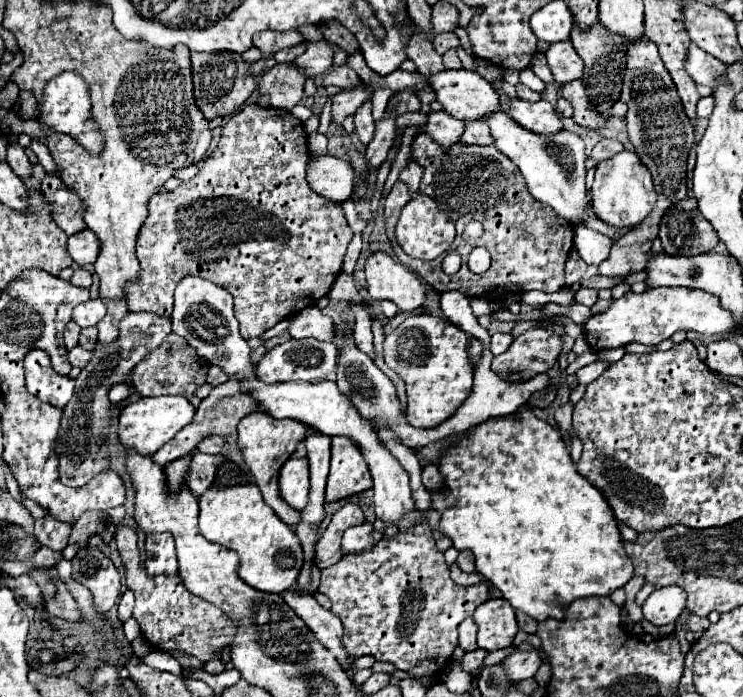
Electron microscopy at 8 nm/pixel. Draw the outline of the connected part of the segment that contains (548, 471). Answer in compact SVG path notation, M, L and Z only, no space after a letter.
M523 405L515 413L505 415L505 417L489 417L487 421L479 423L477 427L473 427L467 435L463 435L461 439L457 439L455 445L447 447L441 453L439 473L443 477L445 491L429 491L429 495L431 495L431 507L441 513L439 531L453 541L453 547L457 551L463 551L463 549L473 551L477 573L481 573L495 589L499 589L503 593L503 599L507 599L513 609L531 615L535 621L543 621L545 617L563 619L563 609L561 609L563 605L569 605L573 599L579 599L579 597L611 595L617 587L623 587L633 577L631 559L623 551L621 537L619 537L619 531L617 531L617 521L615 521L615 517L611 513L609 503L603 499L603 493L577 473L575 463L571 461L569 451L567 451L567 447L565 447L559 431L555 427L551 427L547 421L535 417L529 407Z

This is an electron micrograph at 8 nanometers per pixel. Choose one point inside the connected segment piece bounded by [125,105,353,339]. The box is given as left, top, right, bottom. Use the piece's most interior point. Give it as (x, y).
(248, 221)

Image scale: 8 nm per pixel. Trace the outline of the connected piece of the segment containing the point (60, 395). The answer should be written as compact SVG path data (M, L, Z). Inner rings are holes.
M31 349L25 355L25 385L27 391L45 403L65 407L75 393L75 379L55 373L50 358L41 349Z

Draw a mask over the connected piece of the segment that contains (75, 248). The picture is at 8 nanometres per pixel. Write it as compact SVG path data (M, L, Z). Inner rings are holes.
M85 229L69 237L67 251L77 265L91 265L101 251L101 241L97 241L97 235L93 231Z

